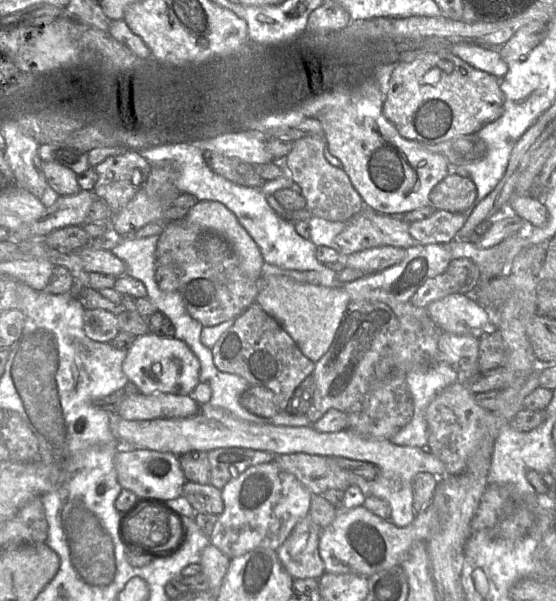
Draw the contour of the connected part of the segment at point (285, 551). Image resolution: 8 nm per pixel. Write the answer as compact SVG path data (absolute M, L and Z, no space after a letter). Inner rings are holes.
M307 515L276 550L279 561L293 579L320 579L326 572L319 554L322 528Z

